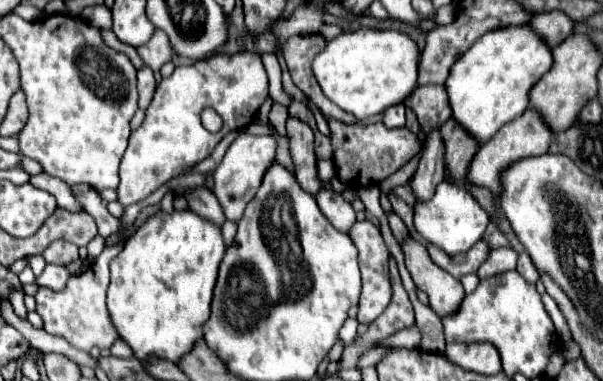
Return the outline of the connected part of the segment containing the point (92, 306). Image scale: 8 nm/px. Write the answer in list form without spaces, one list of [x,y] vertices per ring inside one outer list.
[[[122,244],[106,246],[104,252],[96,258],[96,262],[88,270],[70,276],[62,290],[56,292],[50,288],[40,288],[36,292],[36,296],[34,296],[36,312],[42,316],[44,330],[48,334],[60,336],[66,342],[70,342],[74,348],[84,350],[84,352],[90,352],[94,346],[104,350],[116,342],[118,334],[116,334],[116,328],[112,326],[108,310],[106,310],[106,288],[110,284],[108,264],[120,250],[122,250]]]

